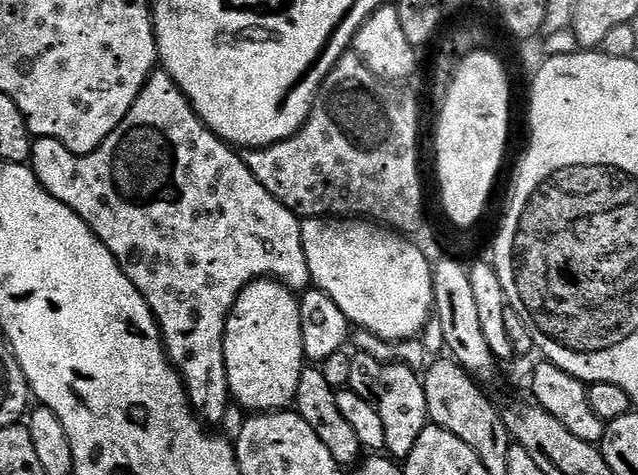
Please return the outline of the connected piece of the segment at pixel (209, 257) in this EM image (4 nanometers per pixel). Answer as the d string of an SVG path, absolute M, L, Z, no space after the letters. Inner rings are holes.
M158 67L149 75L138 99L134 99L134 107L130 107L130 111L126 111L126 119L122 119L122 123L118 123L118 127L114 127L114 131L110 131L110 135L95 151L80 157L76 153L71 153L62 143L58 143L58 139L37 137L32 143L30 168L49 195L58 199L66 207L70 207L70 211L74 211L92 228L96 238L108 248L110 255L114 255L114 259L122 267L126 279L130 279L130 283L134 283L134 287L138 287L138 291L146 299L154 319L160 324L160 337L164 341L164 349L168 352L172 366L180 372L180 377L188 389L188 401L192 405L192 410L201 422L207 423L209 426L219 426L228 413L230 404L226 359L224 358L224 332L226 331L226 319L230 315L238 295L249 283L261 279L280 281L287 289L293 291L304 291L309 288L312 276L306 259L306 251L302 247L301 218L291 213L282 203L278 203L278 199L274 199L274 195L270 195L270 191L266 191L266 187L262 187L262 183L258 183L258 179L252 174L250 167L246 167L243 156L233 146L223 141L221 137L213 135L204 126L202 119L192 109L192 104L188 102L186 95L178 87L178 83L174 83L174 79L163 67Z

